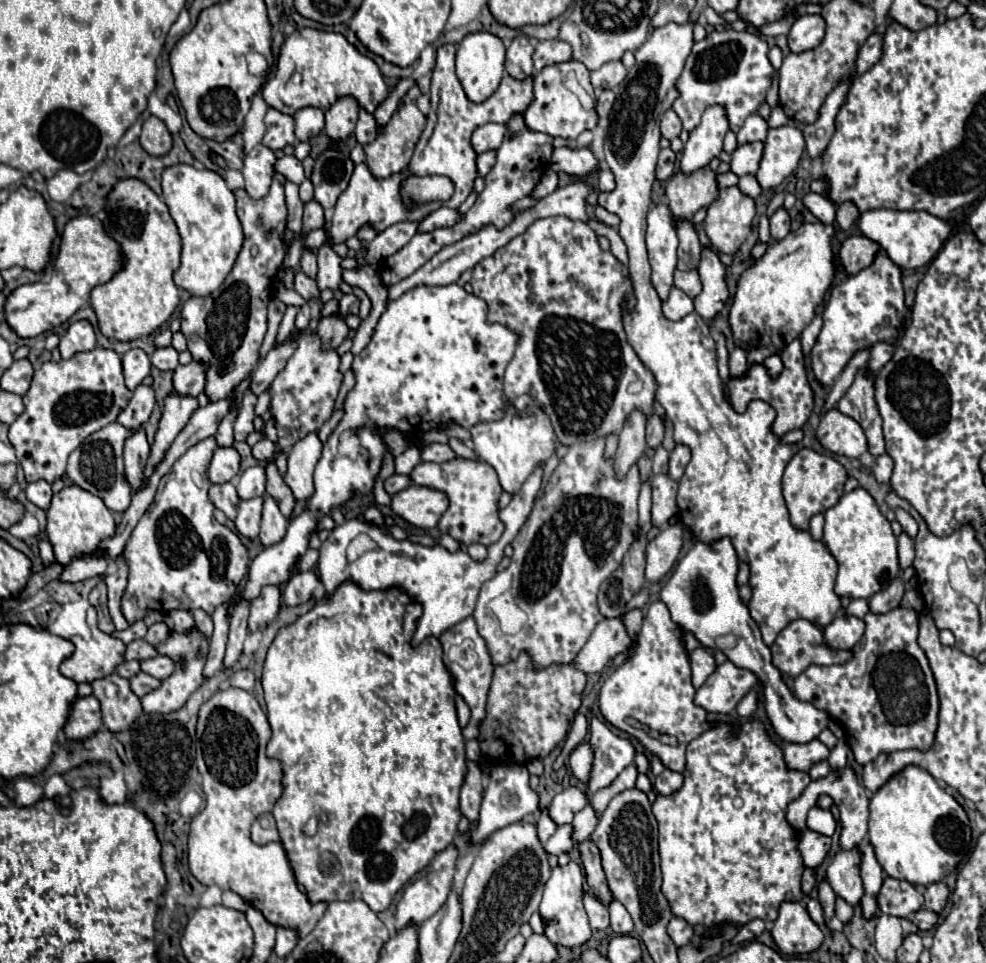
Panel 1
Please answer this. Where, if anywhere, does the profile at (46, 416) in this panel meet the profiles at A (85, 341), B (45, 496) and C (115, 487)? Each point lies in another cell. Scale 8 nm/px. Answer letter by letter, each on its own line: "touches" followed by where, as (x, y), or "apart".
A: touches (78, 352)
B: touches (40, 479)
C: touches (82, 443)

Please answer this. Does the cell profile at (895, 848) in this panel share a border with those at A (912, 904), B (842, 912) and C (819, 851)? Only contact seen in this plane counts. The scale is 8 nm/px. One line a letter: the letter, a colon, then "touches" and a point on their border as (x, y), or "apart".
A: touches (902, 880)
B: apart
C: apart

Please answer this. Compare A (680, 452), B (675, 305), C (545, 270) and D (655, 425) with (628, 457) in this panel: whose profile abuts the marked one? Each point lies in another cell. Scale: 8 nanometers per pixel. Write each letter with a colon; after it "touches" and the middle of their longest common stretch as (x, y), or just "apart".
A: apart
B: apart
C: touches (629, 415)
D: touches (645, 435)

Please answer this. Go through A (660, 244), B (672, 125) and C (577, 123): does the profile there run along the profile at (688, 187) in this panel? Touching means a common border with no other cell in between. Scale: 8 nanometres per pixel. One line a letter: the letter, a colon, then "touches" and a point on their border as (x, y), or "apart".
A: touches (669, 209)
B: apart
C: apart

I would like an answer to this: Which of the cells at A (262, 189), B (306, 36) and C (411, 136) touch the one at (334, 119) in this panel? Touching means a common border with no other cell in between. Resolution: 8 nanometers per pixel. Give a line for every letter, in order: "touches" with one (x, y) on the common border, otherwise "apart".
A: apart
B: touches (342, 97)
C: apart

